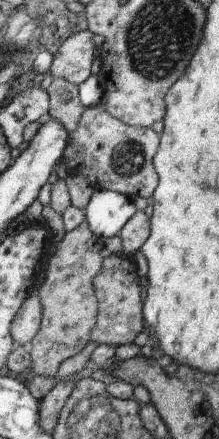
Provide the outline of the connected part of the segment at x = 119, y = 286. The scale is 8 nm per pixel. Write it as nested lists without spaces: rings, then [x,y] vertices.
[[[128,253],[113,254],[102,259],[99,273],[92,279],[98,310],[94,329],[90,340],[99,344],[123,345],[132,343],[135,336],[142,330],[141,288],[135,274],[133,255]]]

